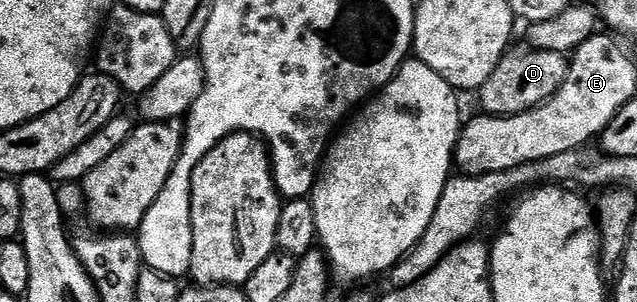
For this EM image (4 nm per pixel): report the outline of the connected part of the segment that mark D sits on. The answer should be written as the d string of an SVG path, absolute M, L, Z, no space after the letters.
M529 47L511 48L500 59L496 71L488 75L488 83L484 83L481 89L477 90L476 97L482 100L481 112L495 117L511 117L543 105L558 90L560 83L564 83L569 66L565 53L540 51Z

